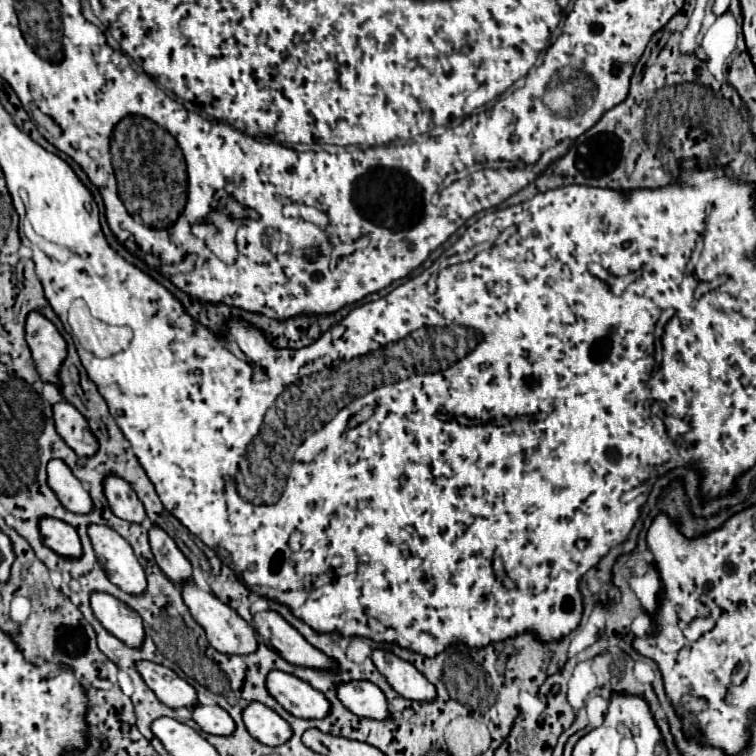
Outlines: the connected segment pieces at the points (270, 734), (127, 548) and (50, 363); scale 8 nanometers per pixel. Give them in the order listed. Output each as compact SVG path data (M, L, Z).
M249 703L243 711L243 723L249 735L265 745L281 745L291 737L291 727L273 709L263 703Z
M93 523L87 527L87 533L93 543L97 561L109 575L109 581L127 593L143 593L147 585L145 571L137 561L131 545L107 525Z
M31 311L27 315L25 331L27 331L27 345L33 353L41 379L45 383L57 385L59 367L61 367L63 359L67 357L65 339L59 335L57 327L37 311Z

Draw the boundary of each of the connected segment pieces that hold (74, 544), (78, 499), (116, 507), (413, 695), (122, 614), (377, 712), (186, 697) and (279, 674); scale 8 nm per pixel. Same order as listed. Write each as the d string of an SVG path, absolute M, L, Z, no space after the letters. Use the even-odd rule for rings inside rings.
M45 517L39 523L43 543L61 557L81 557L81 543L77 531L65 521Z
M51 459L47 463L47 483L57 495L61 505L73 513L89 513L93 503L89 493L83 489L81 481L61 463L61 459Z
M105 475L103 493L107 497L111 511L119 519L125 519L131 523L141 523L145 519L143 503L137 499L137 493L131 489L131 485L125 479L117 475Z
M375 649L371 659L375 667L381 671L381 675L401 697L415 701L435 699L435 687L411 663L399 659L397 655L385 649Z
M93 591L91 609L109 633L113 633L129 647L139 647L143 643L141 617L131 607L121 603L117 597L105 595L101 591Z
M349 681L337 685L339 701L359 717L385 719L387 717L387 701L381 689L369 681Z
M141 661L137 663L137 671L161 703L169 707L191 707L197 703L195 689L169 667L157 665L153 661Z
M271 671L267 675L267 691L277 703L295 717L321 719L329 713L329 701L309 683L283 671Z

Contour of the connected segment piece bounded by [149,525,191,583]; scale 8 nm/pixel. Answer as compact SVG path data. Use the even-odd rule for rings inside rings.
M159 525L149 527L149 543L157 565L169 579L173 579L175 583L191 579L191 563L185 559L175 541Z

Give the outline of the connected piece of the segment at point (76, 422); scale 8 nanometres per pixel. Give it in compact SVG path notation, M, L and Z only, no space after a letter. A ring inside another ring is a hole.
M67 401L55 403L53 419L55 419L57 433L79 457L89 457L97 451L99 443L97 443L95 435L89 431L85 417L73 405L69 405Z

